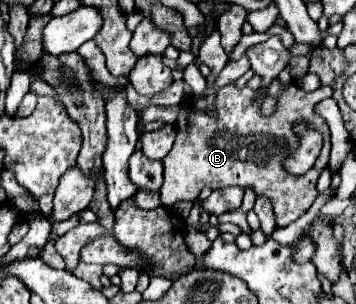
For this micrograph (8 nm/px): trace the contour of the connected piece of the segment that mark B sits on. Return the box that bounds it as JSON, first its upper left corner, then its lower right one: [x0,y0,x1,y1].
[160,80,334,227]

